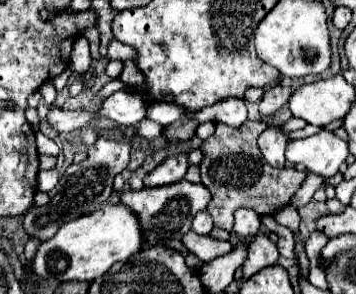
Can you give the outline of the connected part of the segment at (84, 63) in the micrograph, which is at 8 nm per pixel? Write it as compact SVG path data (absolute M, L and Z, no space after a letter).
M79 37L75 39L73 43L73 51L71 51L71 61L69 61L69 67L71 71L77 71L77 73L83 73L91 67L91 53L89 53L89 43Z

